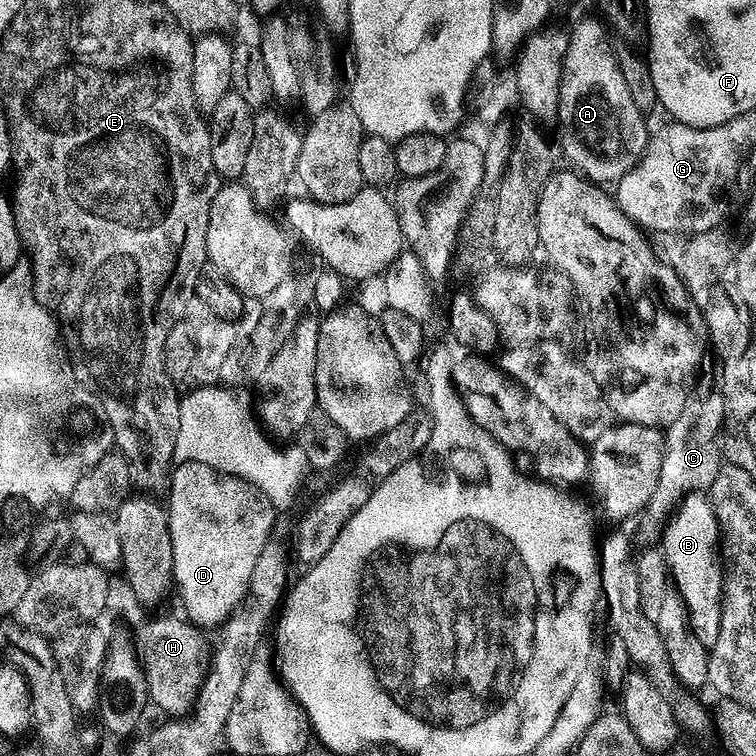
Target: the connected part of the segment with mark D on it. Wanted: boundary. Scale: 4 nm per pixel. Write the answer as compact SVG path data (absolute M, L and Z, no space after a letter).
M186 462L173 467L172 487L166 493L167 500L166 511L174 550L172 578L175 591L180 591L180 600L188 611L187 619L204 630L209 630L215 624L223 625L249 595L254 564L273 535L272 523L277 513L253 484L247 484L230 474L222 474L202 462Z

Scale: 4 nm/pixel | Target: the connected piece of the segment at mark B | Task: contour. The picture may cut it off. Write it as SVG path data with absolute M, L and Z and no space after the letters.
M700 494L688 496L667 521L662 532L664 561L668 564L676 590L688 608L689 623L698 634L699 641L707 648L716 644L721 620L723 569L718 551L719 539L720 528L716 525L711 503Z

